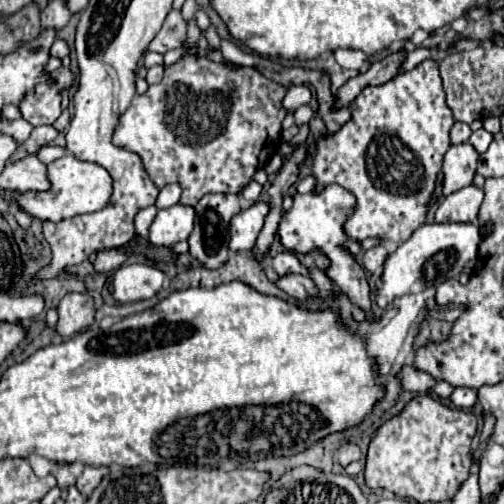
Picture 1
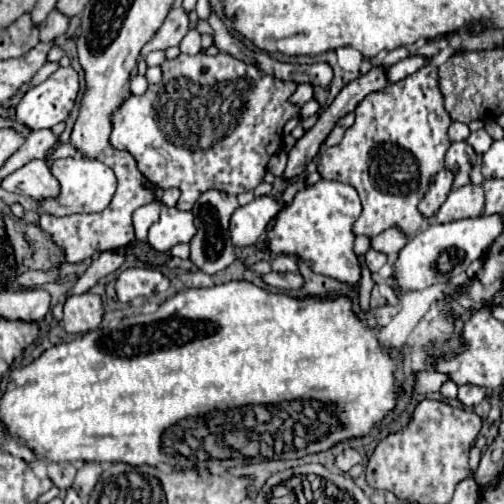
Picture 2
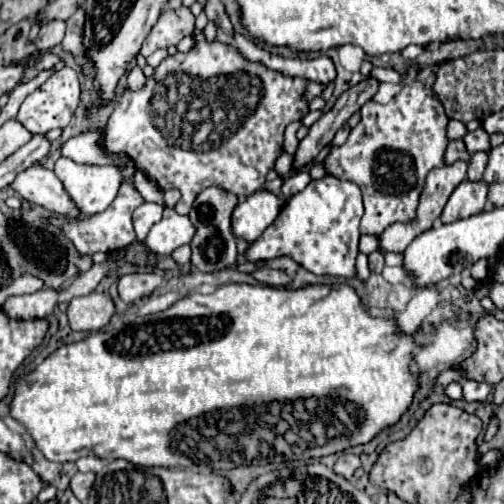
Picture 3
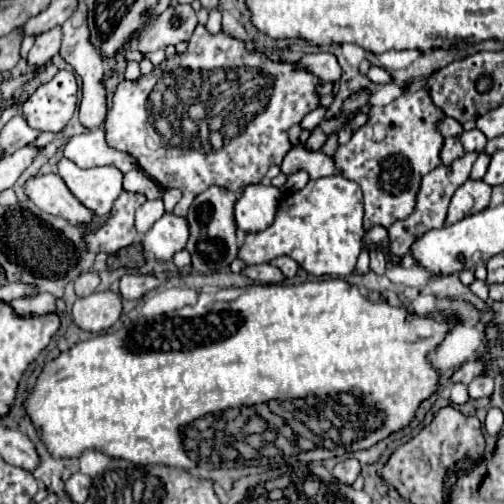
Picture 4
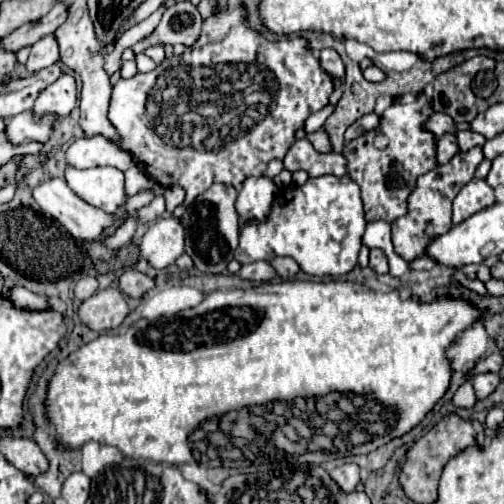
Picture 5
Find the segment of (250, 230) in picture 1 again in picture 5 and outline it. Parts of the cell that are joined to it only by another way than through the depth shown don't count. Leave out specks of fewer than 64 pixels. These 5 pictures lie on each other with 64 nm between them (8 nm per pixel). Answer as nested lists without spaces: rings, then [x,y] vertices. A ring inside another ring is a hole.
[[[248,178],[236,200],[236,212],[240,222],[248,224],[248,220],[266,220],[268,208],[272,206],[276,192],[278,188],[270,178]]]

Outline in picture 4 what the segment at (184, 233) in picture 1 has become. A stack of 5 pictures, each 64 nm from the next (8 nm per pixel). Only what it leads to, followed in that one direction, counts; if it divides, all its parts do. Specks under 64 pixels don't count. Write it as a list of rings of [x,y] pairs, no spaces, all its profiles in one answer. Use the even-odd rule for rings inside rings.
[[[164,214],[144,236],[144,252],[156,256],[156,260],[172,260],[172,256],[182,250],[188,242],[190,228],[188,220],[176,214]]]

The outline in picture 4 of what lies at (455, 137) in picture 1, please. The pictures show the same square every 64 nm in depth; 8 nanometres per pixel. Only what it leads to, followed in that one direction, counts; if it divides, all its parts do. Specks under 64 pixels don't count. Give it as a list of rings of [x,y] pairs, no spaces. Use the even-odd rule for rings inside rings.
[[[444,118],[440,124],[438,124],[438,128],[440,128],[440,134],[444,136],[444,138],[450,138],[450,136],[460,136],[464,130],[462,130],[462,124],[458,122],[458,120],[452,120],[452,118]]]

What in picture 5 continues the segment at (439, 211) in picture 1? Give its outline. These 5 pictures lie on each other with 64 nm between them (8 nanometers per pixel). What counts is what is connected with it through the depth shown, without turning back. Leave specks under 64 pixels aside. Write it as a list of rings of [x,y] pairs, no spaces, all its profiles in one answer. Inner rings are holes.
[[[470,180],[454,198],[452,204],[452,222],[460,224],[470,218],[478,210],[484,210],[494,204],[494,190],[486,184],[486,180]]]

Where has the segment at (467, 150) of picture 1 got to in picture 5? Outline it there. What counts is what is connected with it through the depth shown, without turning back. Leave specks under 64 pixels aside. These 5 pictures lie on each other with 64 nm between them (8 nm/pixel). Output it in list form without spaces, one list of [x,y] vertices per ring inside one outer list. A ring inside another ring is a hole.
[[[444,134],[442,138],[438,138],[438,164],[448,164],[448,160],[452,160],[452,156],[456,156],[460,152],[456,136],[454,134]]]

